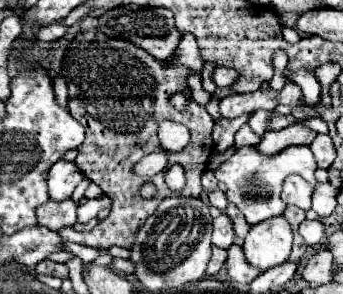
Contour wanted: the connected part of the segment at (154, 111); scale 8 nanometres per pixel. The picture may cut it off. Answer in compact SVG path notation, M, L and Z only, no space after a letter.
M90 30L90 32L80 32L66 48L66 62L64 62L64 78L66 78L66 84L68 84L68 92L70 92L70 112L74 114L74 118L86 128L86 140L82 142L82 146L78 146L78 156L76 156L76 166L82 170L82 174L96 182L104 194L112 200L112 210L110 210L110 216L102 222L96 224L96 228L92 232L76 232L74 228L64 228L60 230L60 236L66 238L68 242L78 242L78 244L84 244L84 246L90 246L90 248L110 248L110 246L122 246L122 248L130 248L132 242L134 242L134 236L136 236L136 230L146 222L148 216L154 214L154 210L158 208L158 204L172 196L172 190L166 186L164 182L164 170L158 172L156 176L152 178L146 178L150 180L156 188L158 188L158 194L156 198L152 200L144 200L140 198L140 186L144 184L144 178L134 174L134 164L138 160L142 160L146 154L152 154L152 152L158 152L160 150L160 142L158 142L158 124L162 120L174 120L174 122L182 122L184 126L190 128L190 134L192 134L192 140L190 144L178 152L178 154L170 154L168 156L168 168L178 162L184 166L184 172L186 172L186 188L184 188L184 196L188 198L200 198L202 194L202 186L200 186L200 176L212 156L212 126L214 126L214 120L212 116L206 112L206 108L194 104L194 106L188 106L186 112L178 112L174 108L168 106L168 96L174 94L174 92L182 92L186 90L186 82L184 82L184 76L188 74L188 68L184 66L162 66L156 58L152 58L148 52L136 48L134 44L122 40L122 38L108 38L104 36L102 32L96 32L96 30Z

